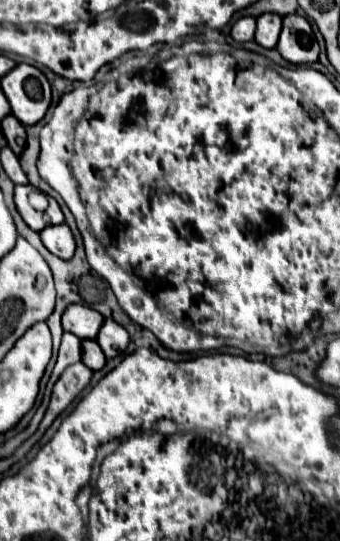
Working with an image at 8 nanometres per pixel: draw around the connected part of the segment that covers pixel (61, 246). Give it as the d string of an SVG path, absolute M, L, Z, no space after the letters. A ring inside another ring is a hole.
M65 223L43 229L41 241L43 241L43 245L45 245L53 255L57 255L59 259L65 259L65 261L67 261L67 259L71 259L73 253L75 253L75 239L73 239L71 229L69 229Z

